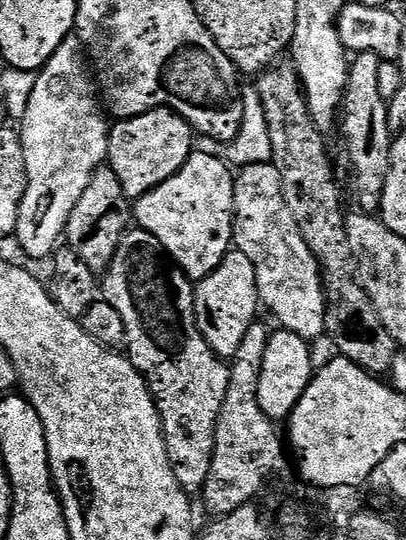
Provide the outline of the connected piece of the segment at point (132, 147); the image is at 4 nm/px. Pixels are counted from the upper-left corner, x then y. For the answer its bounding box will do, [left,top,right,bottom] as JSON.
[106,107,193,200]

